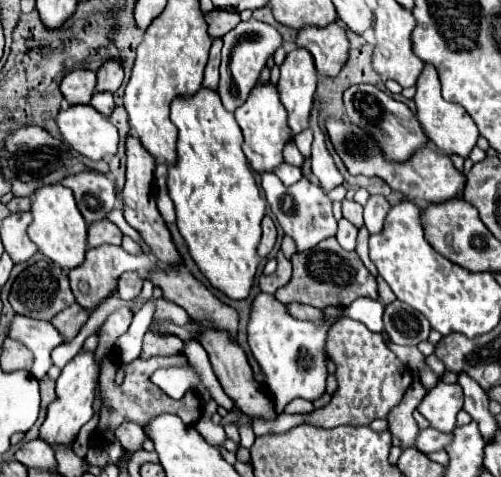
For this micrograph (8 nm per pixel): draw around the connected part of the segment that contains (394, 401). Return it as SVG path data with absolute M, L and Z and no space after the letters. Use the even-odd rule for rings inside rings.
M349 317L339 319L331 327L329 333L331 335L327 341L327 345L329 345L327 353L329 353L331 361L337 365L335 377L339 383L335 395L331 397L331 403L305 417L283 413L283 415L277 415L277 419L273 419L273 421L251 419L251 429L257 437L285 433L301 423L309 423L309 425L325 427L325 429L333 429L339 425L369 425L375 419L385 419L389 415L389 411L401 403L407 387L413 381L413 373L385 345L381 333L373 333L363 323L353 321Z

